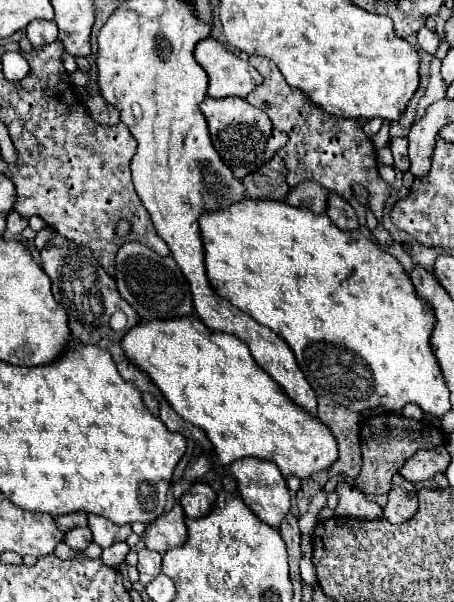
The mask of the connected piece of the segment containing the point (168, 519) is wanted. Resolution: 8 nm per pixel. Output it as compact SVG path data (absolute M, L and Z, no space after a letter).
M173 506L173 510L165 516L159 516L147 530L145 530L145 544L149 550L167 552L175 546L181 546L187 540L187 526L185 514L181 506Z

